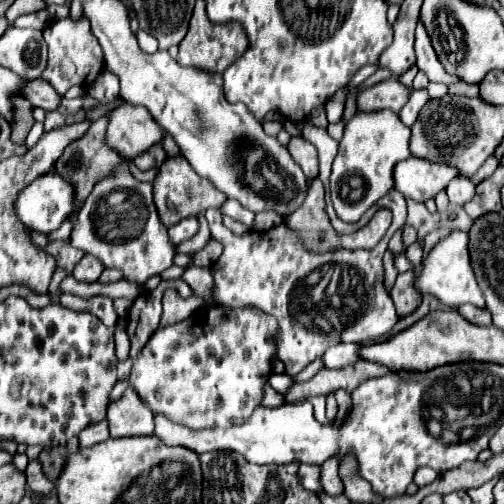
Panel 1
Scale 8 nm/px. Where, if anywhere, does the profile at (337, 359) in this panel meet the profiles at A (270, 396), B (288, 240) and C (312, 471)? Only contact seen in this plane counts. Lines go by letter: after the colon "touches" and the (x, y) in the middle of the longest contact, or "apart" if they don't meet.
A: apart
B: touches (328, 348)
C: apart

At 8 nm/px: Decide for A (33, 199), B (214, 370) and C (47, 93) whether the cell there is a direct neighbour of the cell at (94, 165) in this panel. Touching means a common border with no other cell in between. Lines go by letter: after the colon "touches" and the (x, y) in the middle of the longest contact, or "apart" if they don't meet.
A: touches (70, 183)
B: apart
C: apart

